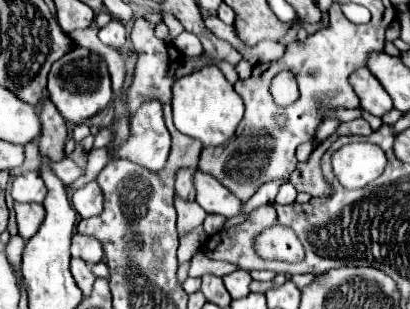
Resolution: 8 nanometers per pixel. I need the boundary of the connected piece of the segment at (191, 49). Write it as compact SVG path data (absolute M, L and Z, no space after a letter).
M183 31L177 39L175 39L175 47L185 55L185 57L199 57L203 53L203 45L199 41L197 35Z

